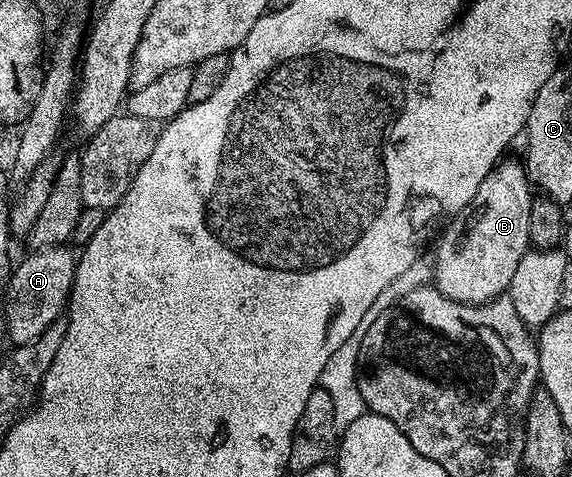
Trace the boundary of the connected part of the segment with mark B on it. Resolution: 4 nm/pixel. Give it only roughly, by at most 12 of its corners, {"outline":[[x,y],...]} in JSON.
{"outline":[[503,158],[449,221],[433,283],[481,306],[531,247],[535,193]]}

